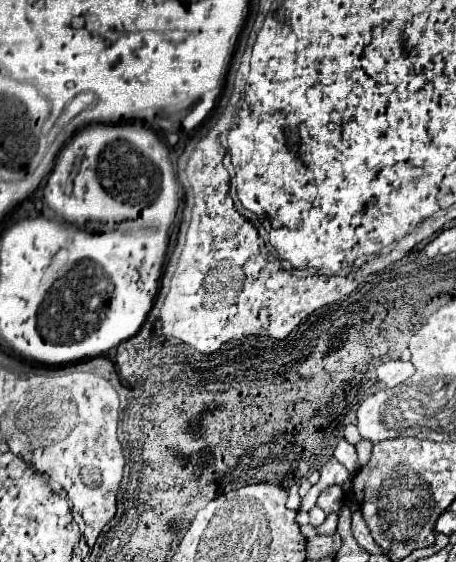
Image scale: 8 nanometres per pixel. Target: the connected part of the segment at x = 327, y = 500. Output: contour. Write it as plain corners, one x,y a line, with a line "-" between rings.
332,485
332,487
326,487
320,495
318,495
318,501
316,505
328,515
328,513
338,513
344,505
346,505
346,499
344,499
344,491
340,485

